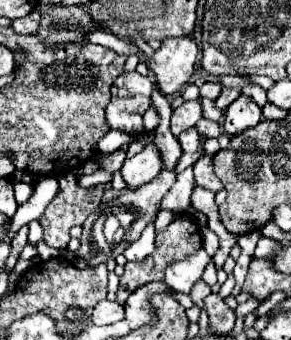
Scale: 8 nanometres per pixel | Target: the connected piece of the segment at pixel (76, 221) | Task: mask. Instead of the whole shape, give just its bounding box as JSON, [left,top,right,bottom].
[47,173,105,249]

